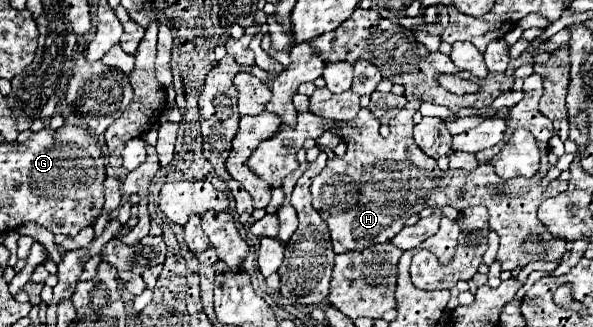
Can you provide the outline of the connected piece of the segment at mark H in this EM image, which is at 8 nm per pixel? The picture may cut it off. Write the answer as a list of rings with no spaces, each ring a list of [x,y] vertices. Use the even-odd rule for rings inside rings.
[[[533,73],[525,78],[522,90],[525,93],[523,101],[519,101],[513,109],[509,110],[505,120],[507,130],[516,129],[521,125],[533,134],[541,147],[541,155],[543,155],[541,171],[537,171],[531,179],[515,177],[507,181],[495,173],[491,159],[505,146],[508,137],[492,148],[477,152],[479,166],[473,171],[439,171],[437,165],[431,165],[433,159],[421,155],[419,147],[415,147],[413,141],[411,117],[419,109],[421,101],[407,102],[401,109],[401,113],[397,115],[397,119],[393,119],[389,125],[381,125],[379,119],[371,115],[369,109],[361,109],[353,121],[341,123],[343,141],[345,145],[349,145],[349,171],[333,171],[333,179],[327,179],[329,185],[325,185],[325,191],[321,191],[321,207],[315,207],[321,213],[323,221],[327,221],[329,225],[333,251],[335,253],[347,253],[353,249],[361,251],[377,243],[387,243],[403,229],[403,221],[407,221],[411,215],[419,213],[425,207],[451,205],[457,211],[461,211],[471,205],[485,205],[493,217],[493,229],[501,237],[501,251],[497,253],[497,261],[501,263],[501,269],[513,271],[515,267],[523,267],[529,261],[537,261],[537,259],[559,261],[561,255],[565,253],[567,243],[563,239],[557,241],[551,235],[551,231],[547,231],[541,225],[541,221],[537,219],[537,207],[545,199],[555,197],[563,189],[567,189],[567,181],[555,179],[547,187],[539,185],[543,173],[551,167],[547,145],[553,133],[553,125],[538,110],[539,100],[543,94],[541,76]],[[389,163],[391,163],[391,171],[389,171]],[[349,183],[357,183],[357,185],[349,185]],[[531,233],[539,233],[543,241],[551,243],[551,249],[543,255],[523,253],[521,241]]]

